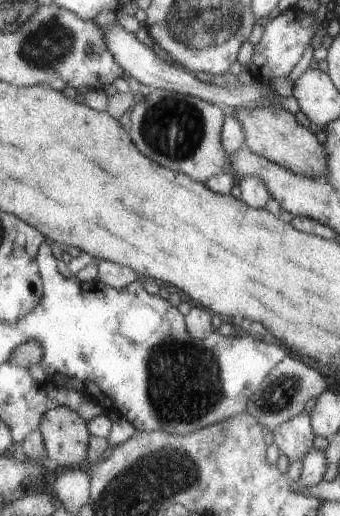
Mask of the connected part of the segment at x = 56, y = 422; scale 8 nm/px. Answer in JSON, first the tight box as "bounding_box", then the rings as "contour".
{"bounding_box":[37,405,90,468],"contour":[[[64,405],[48,407],[37,426],[46,460],[54,468],[74,468],[85,465],[90,436],[85,423],[76,412]]]}

